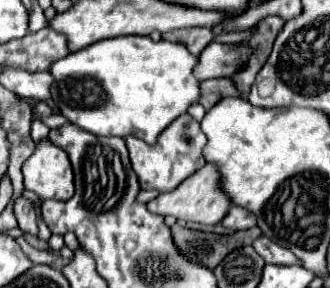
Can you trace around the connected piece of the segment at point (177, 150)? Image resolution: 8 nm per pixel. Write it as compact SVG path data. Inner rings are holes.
M184 114L160 134L156 146L148 146L146 142L140 142L136 136L126 138L126 146L130 152L130 162L132 170L136 172L140 186L144 190L158 190L158 192L170 192L174 190L182 180L192 176L196 170L200 170L206 162L202 158L202 148L206 146L206 136L200 130L200 124L190 116Z

